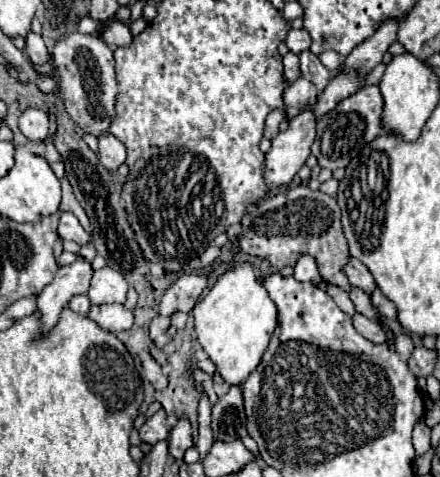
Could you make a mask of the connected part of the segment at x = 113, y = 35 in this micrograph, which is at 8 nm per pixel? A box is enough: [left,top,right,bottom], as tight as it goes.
[99,21,133,47]

